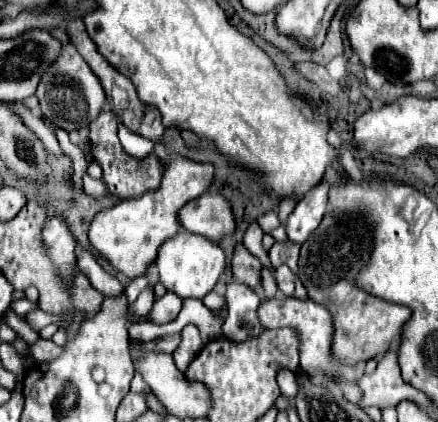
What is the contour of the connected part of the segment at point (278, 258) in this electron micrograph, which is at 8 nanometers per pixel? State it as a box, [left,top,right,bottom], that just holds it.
[269,242,299,272]

